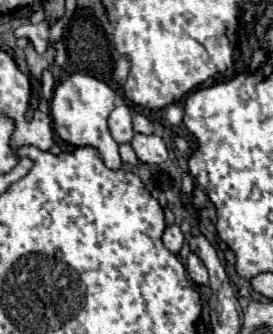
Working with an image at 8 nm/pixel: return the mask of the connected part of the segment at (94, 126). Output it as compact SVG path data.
M74 73L64 83L54 89L54 97L50 101L50 115L54 123L54 131L58 137L74 147L94 147L102 153L106 167L120 169L122 159L118 155L118 143L112 139L108 129L108 115L114 109L116 93L104 81L98 81L92 75Z

